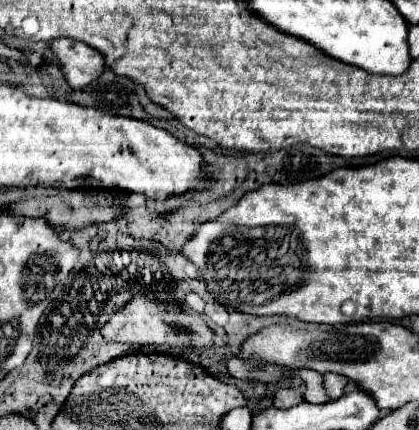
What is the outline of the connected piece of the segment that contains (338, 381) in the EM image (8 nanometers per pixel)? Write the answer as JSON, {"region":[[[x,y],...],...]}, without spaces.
{"region":[[[322,374],[322,380],[324,380],[324,390],[330,400],[338,400],[344,394],[344,388],[348,384],[348,378],[340,374]]]}

